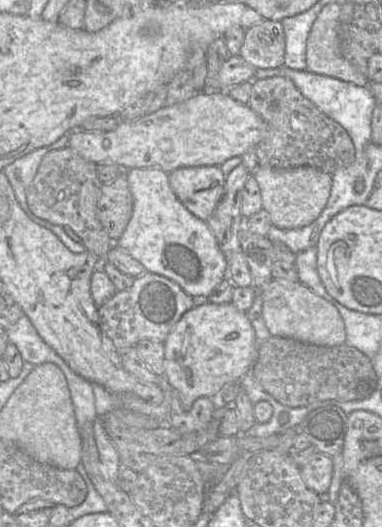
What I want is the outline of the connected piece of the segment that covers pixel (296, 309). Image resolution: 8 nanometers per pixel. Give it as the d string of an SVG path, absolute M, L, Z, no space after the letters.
M273 278L258 292L263 300L263 319L272 336L294 338L318 346L337 346L346 342L345 325L338 309L300 281Z

